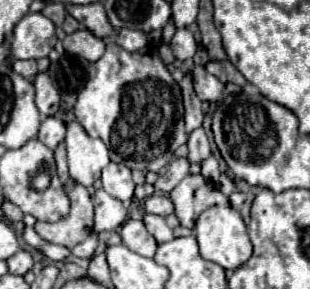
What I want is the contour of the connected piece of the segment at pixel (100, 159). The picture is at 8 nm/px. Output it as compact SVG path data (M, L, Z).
M77 121L69 123L65 143L71 177L81 185L91 187L101 177L103 167L109 163L109 151L105 143L89 137Z

